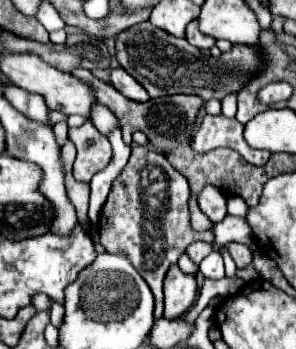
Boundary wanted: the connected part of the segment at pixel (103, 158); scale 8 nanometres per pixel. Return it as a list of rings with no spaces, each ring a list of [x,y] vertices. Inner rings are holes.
[[[86,121],[78,129],[68,131],[68,139],[76,147],[76,161],[74,161],[74,177],[76,181],[90,183],[92,175],[102,171],[112,157],[110,141],[98,133],[98,129]]]

